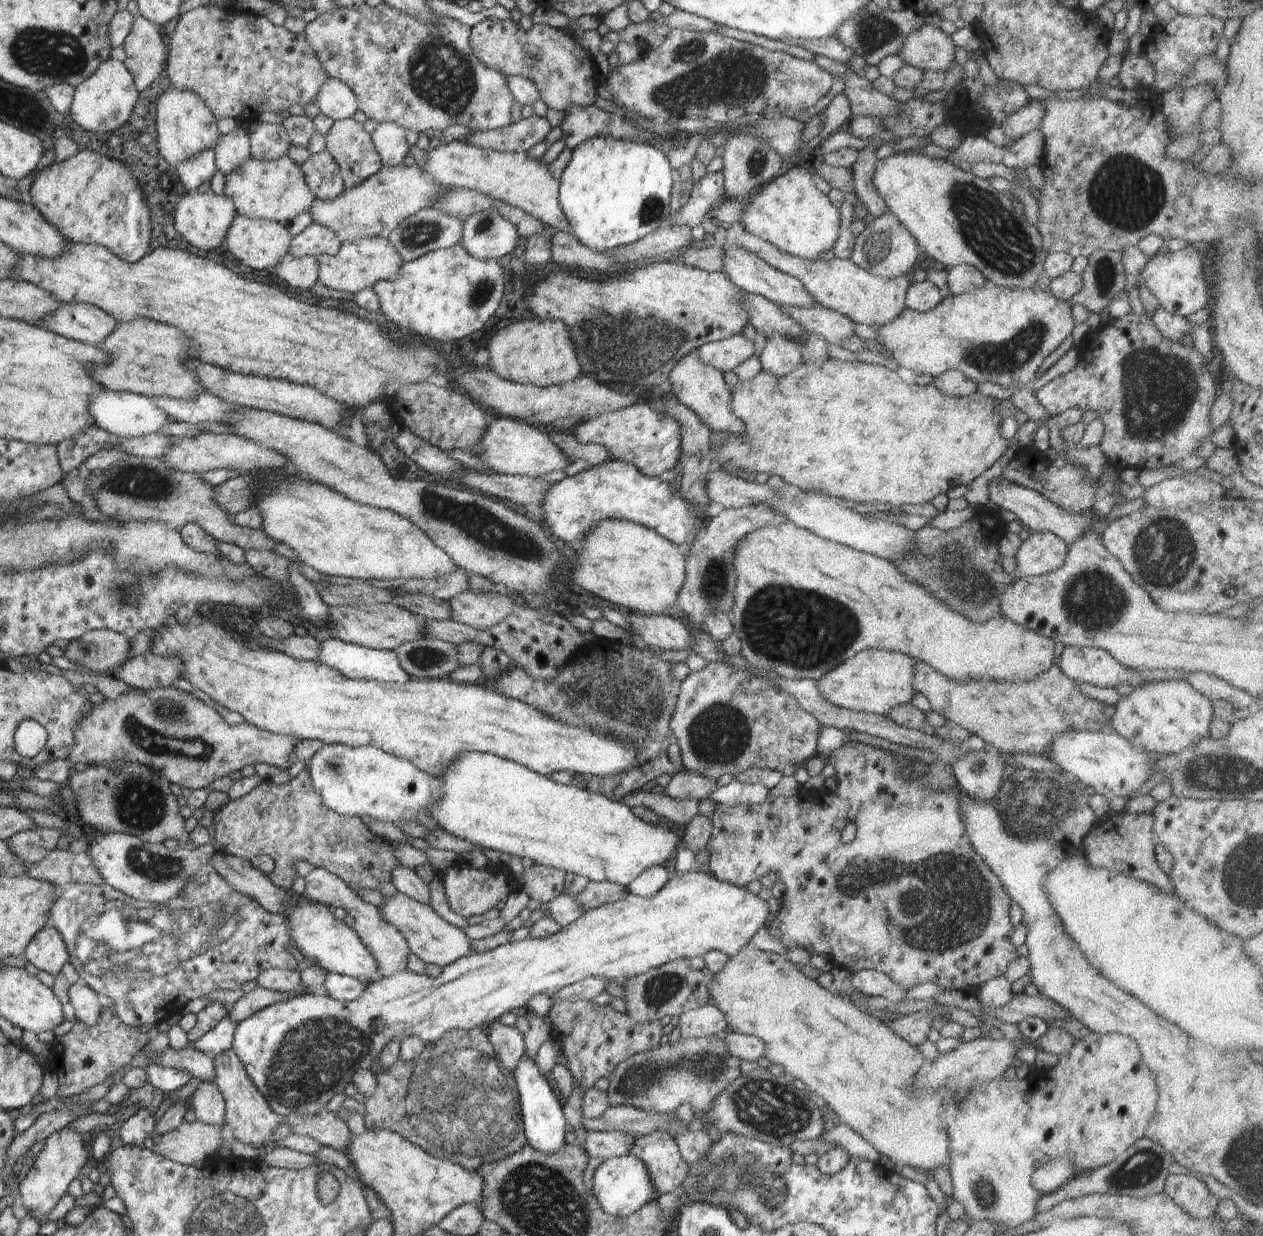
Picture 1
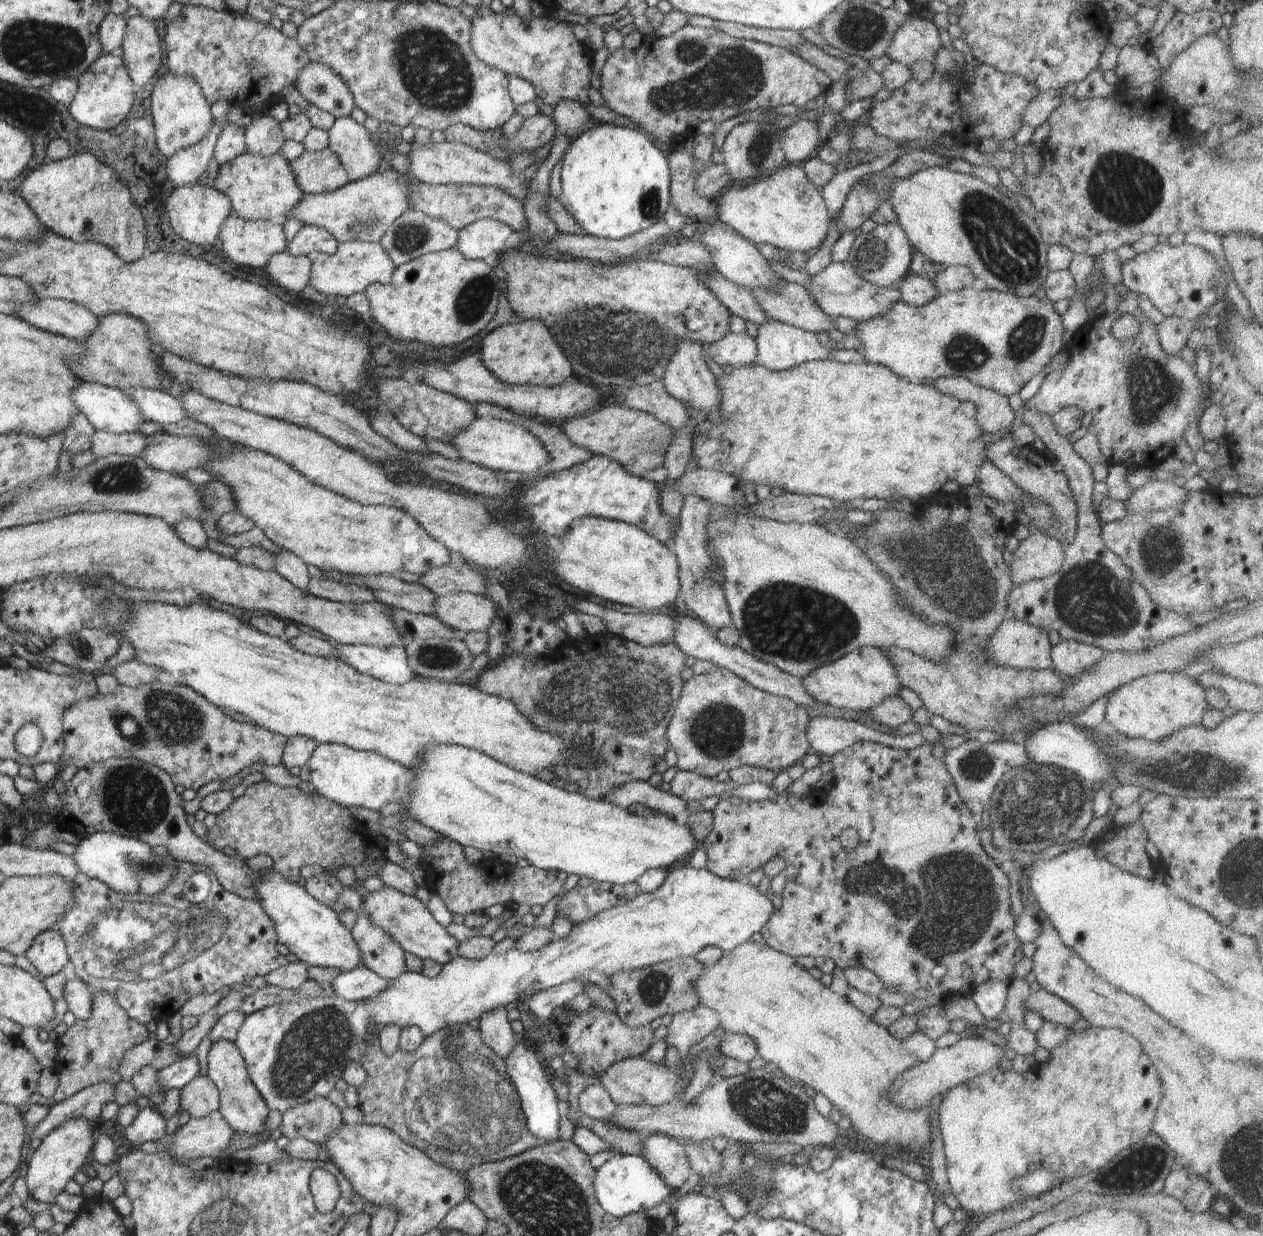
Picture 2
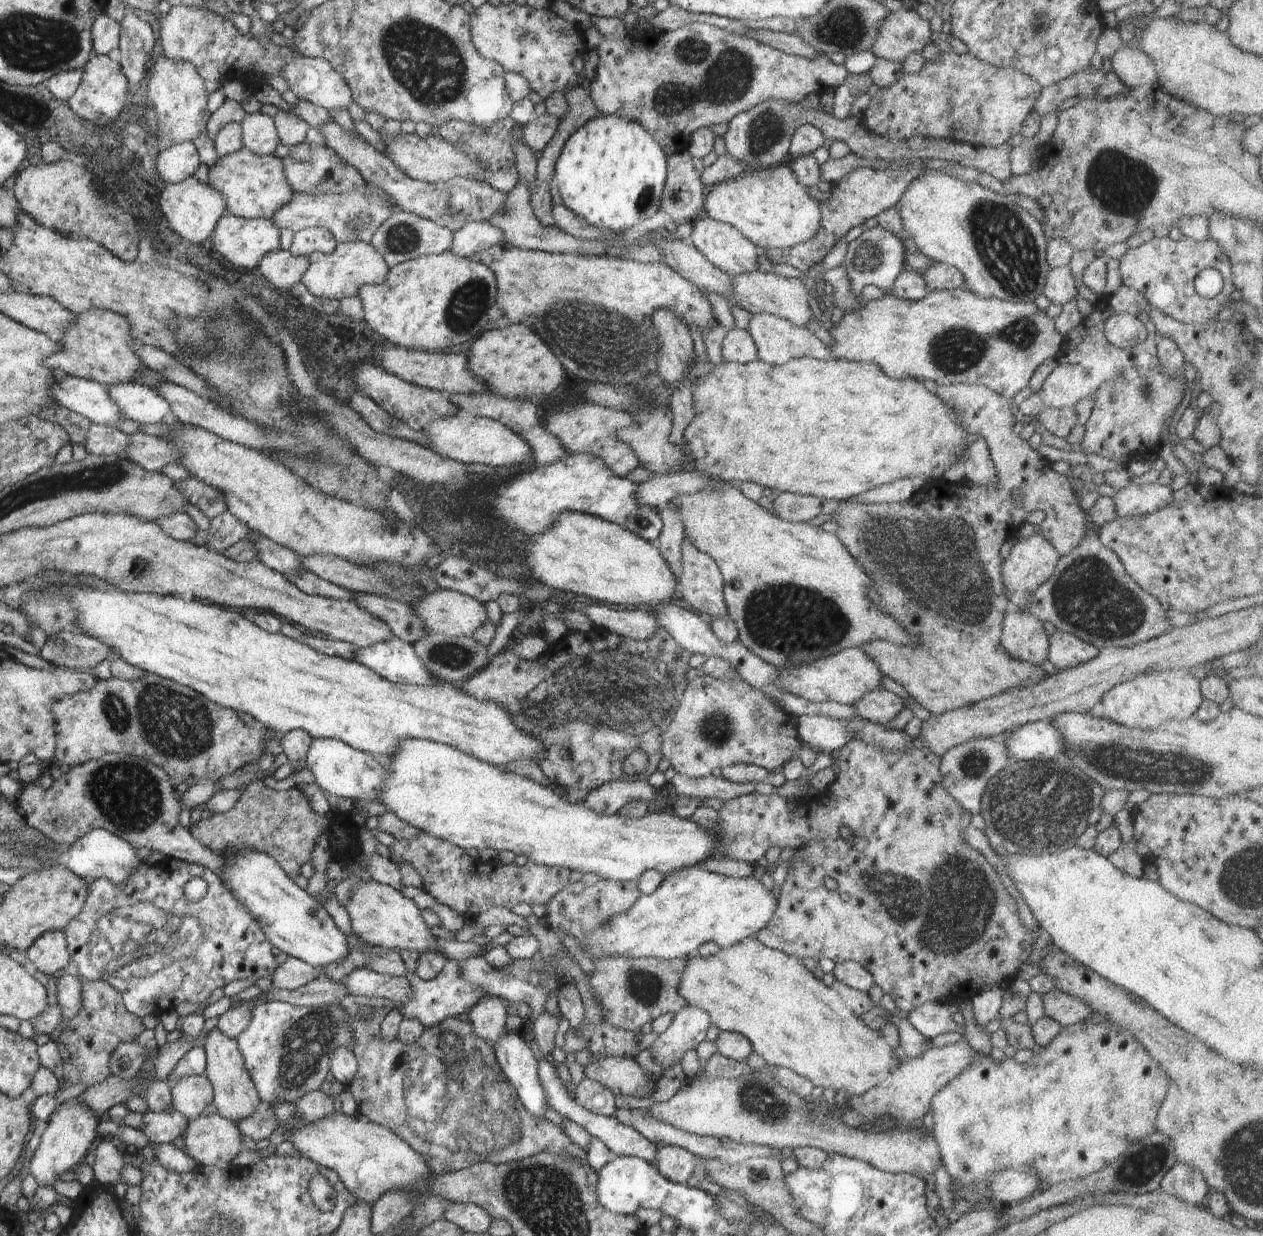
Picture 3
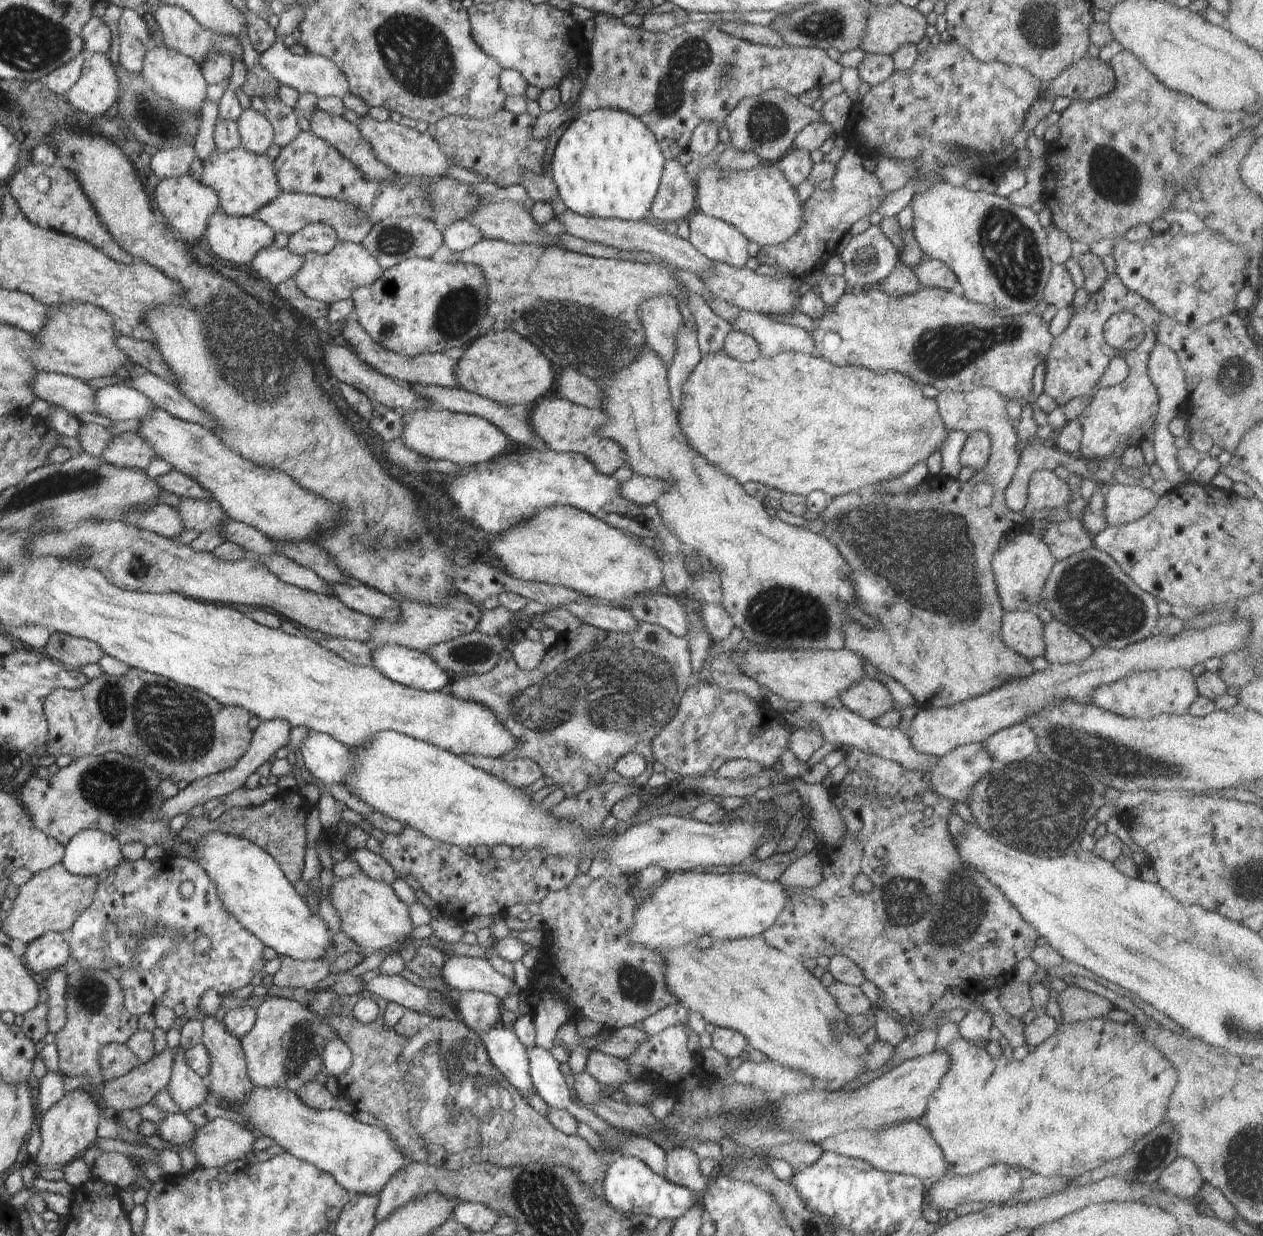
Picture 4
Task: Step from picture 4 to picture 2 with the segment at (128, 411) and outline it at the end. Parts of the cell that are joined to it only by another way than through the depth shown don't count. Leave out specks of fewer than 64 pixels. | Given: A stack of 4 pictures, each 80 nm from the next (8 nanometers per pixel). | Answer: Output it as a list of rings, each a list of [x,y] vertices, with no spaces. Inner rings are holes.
[[[128,387],[122,392],[133,399],[145,422],[155,422],[160,425],[174,424],[178,420],[189,418],[182,408],[180,398],[166,391]]]

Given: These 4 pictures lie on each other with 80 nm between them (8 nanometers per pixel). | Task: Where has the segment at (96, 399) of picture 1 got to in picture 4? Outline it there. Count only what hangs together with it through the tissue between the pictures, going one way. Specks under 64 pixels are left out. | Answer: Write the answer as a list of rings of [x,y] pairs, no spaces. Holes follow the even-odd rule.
[[[38,371],[30,380],[30,388],[32,388],[36,399],[40,398],[50,405],[62,407],[68,413],[99,414],[100,412],[100,408],[96,408],[96,400],[94,400],[96,388],[84,380],[57,373]]]

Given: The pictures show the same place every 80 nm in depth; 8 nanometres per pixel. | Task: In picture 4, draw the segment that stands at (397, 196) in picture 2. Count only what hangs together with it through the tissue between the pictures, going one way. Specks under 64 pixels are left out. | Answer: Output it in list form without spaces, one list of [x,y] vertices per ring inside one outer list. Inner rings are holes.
[[[282,193],[276,196],[276,200],[264,204],[262,208],[258,208],[254,212],[254,217],[257,220],[262,220],[264,224],[268,224],[276,233],[284,232],[284,234],[292,235],[299,232],[308,224],[316,224],[324,222],[328,226],[332,226],[337,235],[337,241],[361,243],[370,228],[375,225],[372,219],[368,216],[362,216],[362,213],[356,206],[336,200],[336,198],[322,198],[322,196],[309,196],[295,193]]]

